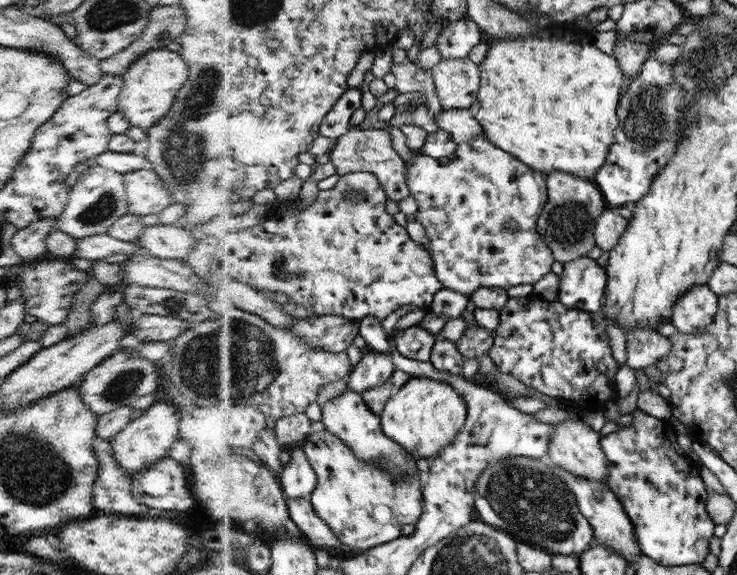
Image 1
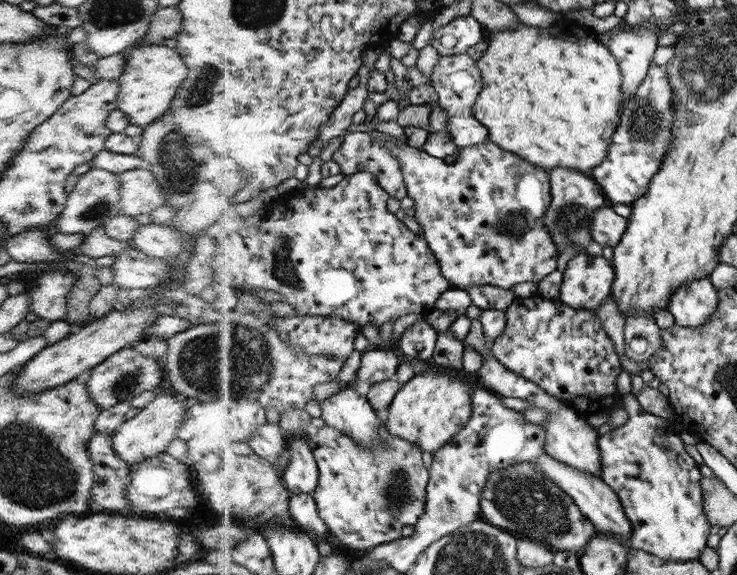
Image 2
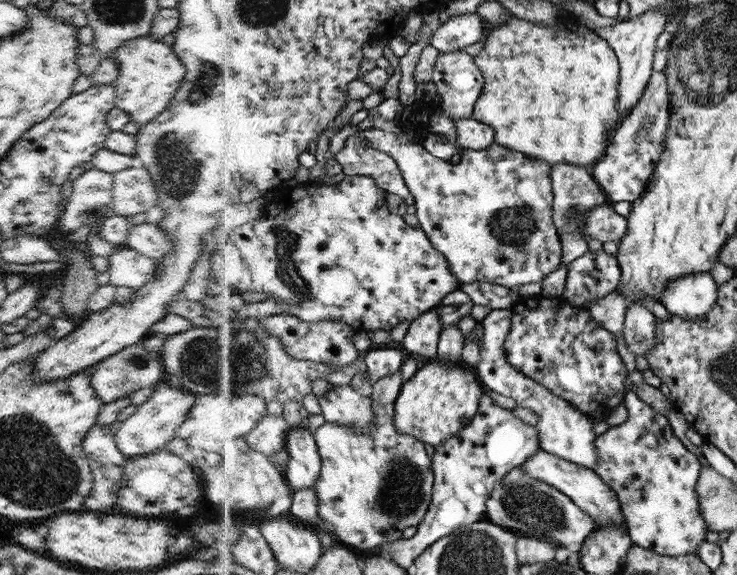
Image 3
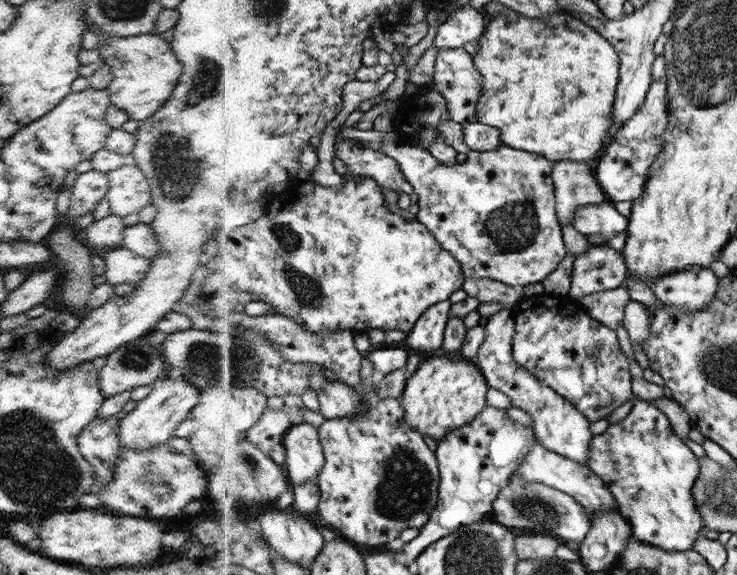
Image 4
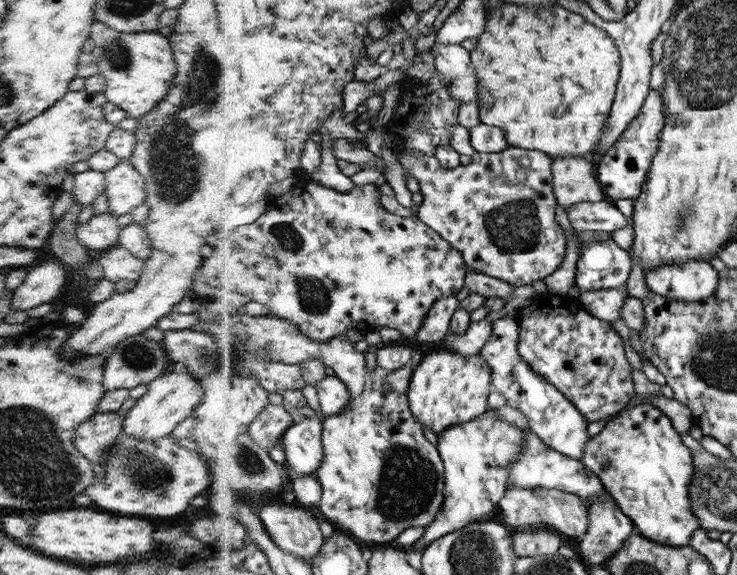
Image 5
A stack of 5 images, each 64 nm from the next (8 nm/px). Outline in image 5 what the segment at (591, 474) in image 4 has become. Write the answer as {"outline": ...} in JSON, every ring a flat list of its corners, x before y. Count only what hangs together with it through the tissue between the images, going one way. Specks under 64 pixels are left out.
{"outline":[[524,430,526,435,525,447,518,460,511,467,508,477,508,489,524,487,525,489,556,489,576,494,585,504,592,504,595,496,603,494,603,481,595,471,591,471,581,460,560,454,548,446,535,432]]}

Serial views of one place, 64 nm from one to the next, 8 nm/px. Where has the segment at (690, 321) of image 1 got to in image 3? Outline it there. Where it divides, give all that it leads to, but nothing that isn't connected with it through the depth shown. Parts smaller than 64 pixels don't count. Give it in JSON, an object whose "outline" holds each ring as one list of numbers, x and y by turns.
{"outline":[[709,272,677,278,664,290,660,302,669,314,696,321,718,304,719,286]]}

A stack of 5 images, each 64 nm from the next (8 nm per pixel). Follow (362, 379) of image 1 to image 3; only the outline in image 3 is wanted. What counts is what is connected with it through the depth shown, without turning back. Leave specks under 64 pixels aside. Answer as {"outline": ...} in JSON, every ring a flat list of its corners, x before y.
{"outline":[[373,347,365,357,368,380,373,382,401,371,409,358,406,351]]}

